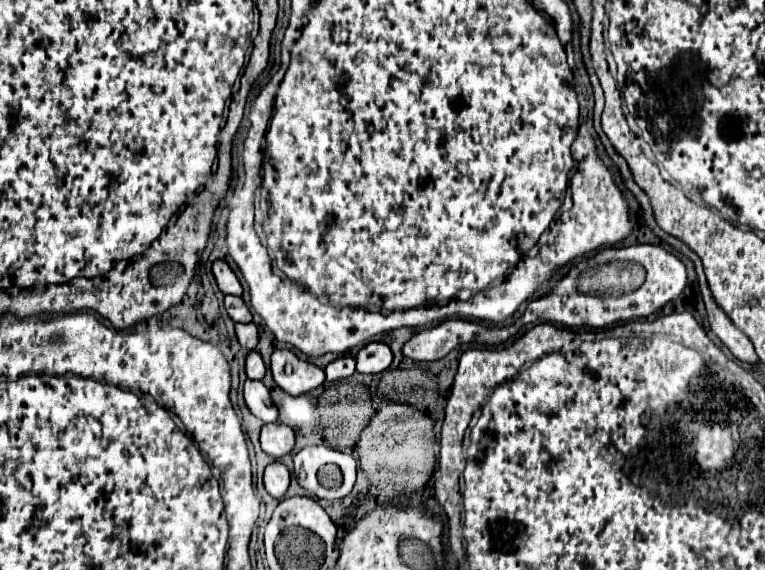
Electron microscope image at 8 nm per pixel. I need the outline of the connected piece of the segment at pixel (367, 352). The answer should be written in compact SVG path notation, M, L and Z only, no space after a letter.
M367 343L357 353L357 371L365 375L377 375L385 371L393 361L393 353L385 343Z

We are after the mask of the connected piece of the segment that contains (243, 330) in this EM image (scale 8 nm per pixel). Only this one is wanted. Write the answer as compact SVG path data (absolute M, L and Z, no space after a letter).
M237 323L237 325L235 325L235 331L237 331L239 343L241 343L245 349L251 351L251 349L257 347L257 343L259 343L259 333L257 333L255 323L247 323L247 325Z

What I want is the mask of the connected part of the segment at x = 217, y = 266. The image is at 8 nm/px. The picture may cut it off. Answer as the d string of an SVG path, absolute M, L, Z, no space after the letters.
M215 261L213 263L213 275L217 279L219 291L223 295L241 295L241 283L237 279L237 275L231 271L231 267L225 261Z

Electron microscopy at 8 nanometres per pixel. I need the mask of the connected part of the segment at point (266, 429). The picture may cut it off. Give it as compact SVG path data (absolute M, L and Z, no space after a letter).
M269 423L261 429L261 449L271 455L273 459L281 459L289 455L295 447L293 429L283 423Z

